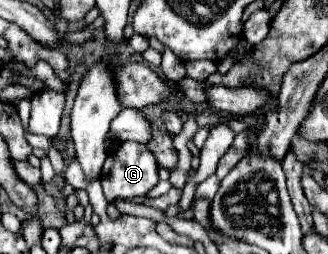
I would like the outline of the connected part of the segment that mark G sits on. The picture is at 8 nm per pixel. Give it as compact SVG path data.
M125 141L117 147L115 153L109 153L103 173L101 173L101 185L105 185L105 199L133 199L133 197L145 197L155 185L159 183L159 163L153 157L153 153L135 141Z

